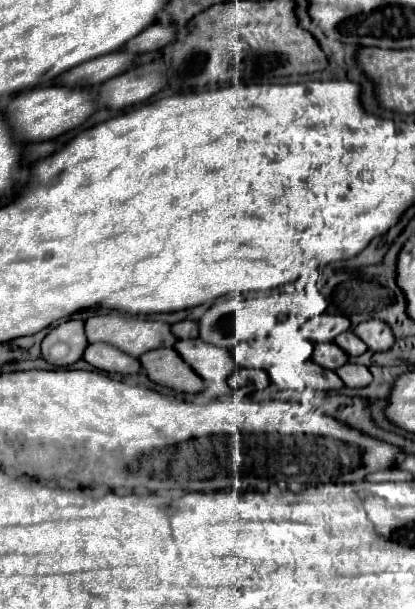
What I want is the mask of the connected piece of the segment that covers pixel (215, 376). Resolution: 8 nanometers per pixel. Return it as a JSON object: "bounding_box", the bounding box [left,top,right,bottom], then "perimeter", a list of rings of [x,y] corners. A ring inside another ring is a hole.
{"bounding_box":[174,338,234,382],"perimeter":[[[200,338],[178,340],[174,348],[182,360],[206,382],[224,382],[234,370],[234,358],[226,348],[210,346]]]}

